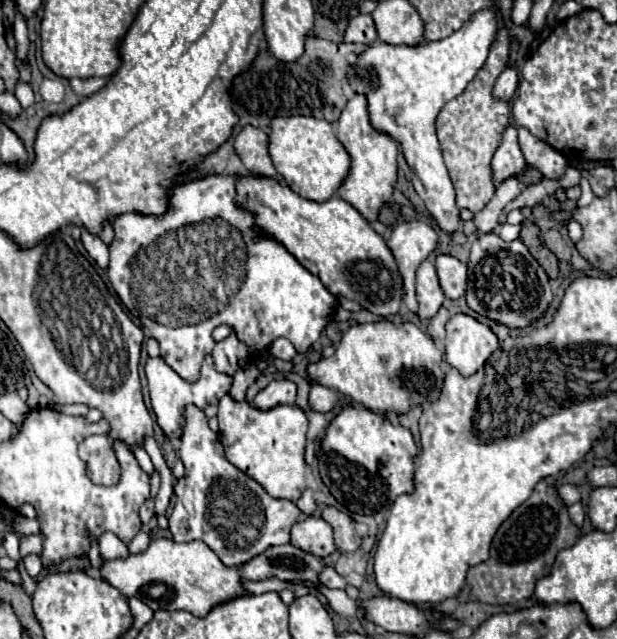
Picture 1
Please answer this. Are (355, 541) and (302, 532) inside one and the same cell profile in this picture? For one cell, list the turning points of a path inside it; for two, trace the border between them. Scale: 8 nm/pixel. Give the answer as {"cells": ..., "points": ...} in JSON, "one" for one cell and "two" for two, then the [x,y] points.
{"cells":"two","points":[[318,514],[333,528],[334,544],[336,545],[336,550]]}

